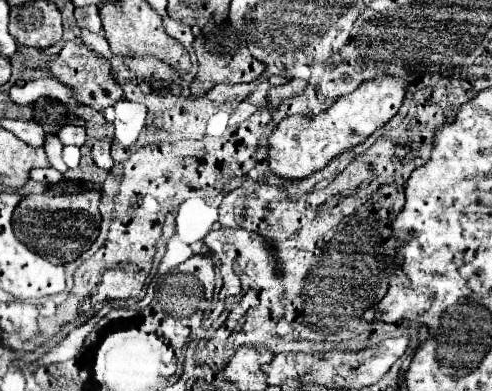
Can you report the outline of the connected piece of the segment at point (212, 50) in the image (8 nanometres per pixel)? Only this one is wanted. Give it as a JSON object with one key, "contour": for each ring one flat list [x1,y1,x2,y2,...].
{"contour":[[229,21,207,23,201,29,201,33,195,37,193,49,195,49,195,55,199,61,197,77,191,83,193,95,203,95,209,89,213,89,217,83,225,83,225,81,227,83,253,83,259,79,259,75,265,69,265,65,249,53,245,37,233,25,229,25]]}

